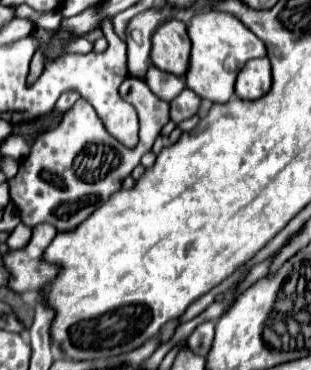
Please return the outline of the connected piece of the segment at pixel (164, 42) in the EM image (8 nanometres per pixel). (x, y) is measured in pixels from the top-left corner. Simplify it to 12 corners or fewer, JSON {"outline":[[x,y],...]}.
{"outline":[[182,20],[152,36],[152,64],[174,76],[190,66]]}

